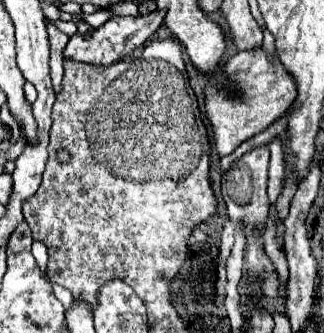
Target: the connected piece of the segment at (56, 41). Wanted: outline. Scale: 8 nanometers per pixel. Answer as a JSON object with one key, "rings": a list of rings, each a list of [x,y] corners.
{"rings":[[[48,24],[48,36],[50,36],[50,46],[52,46],[52,66],[62,66],[62,48],[66,46],[68,36],[52,24]]]}

